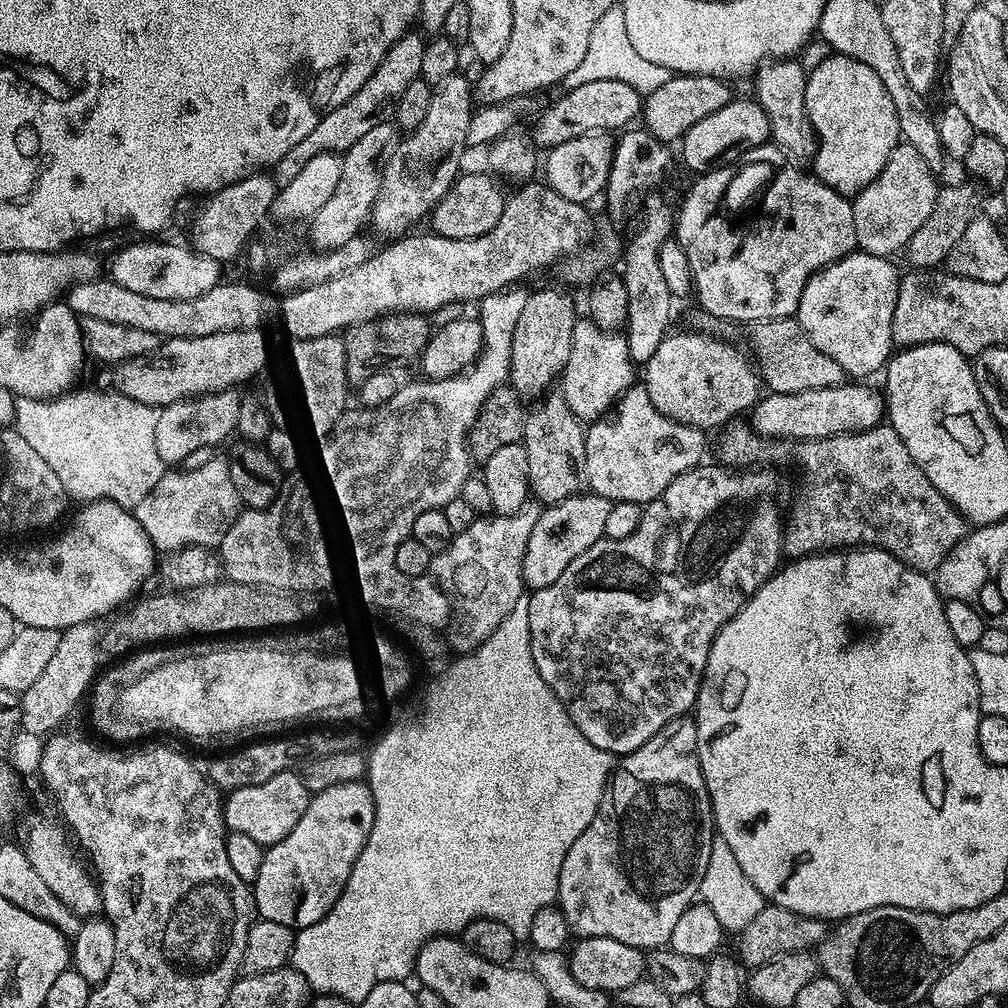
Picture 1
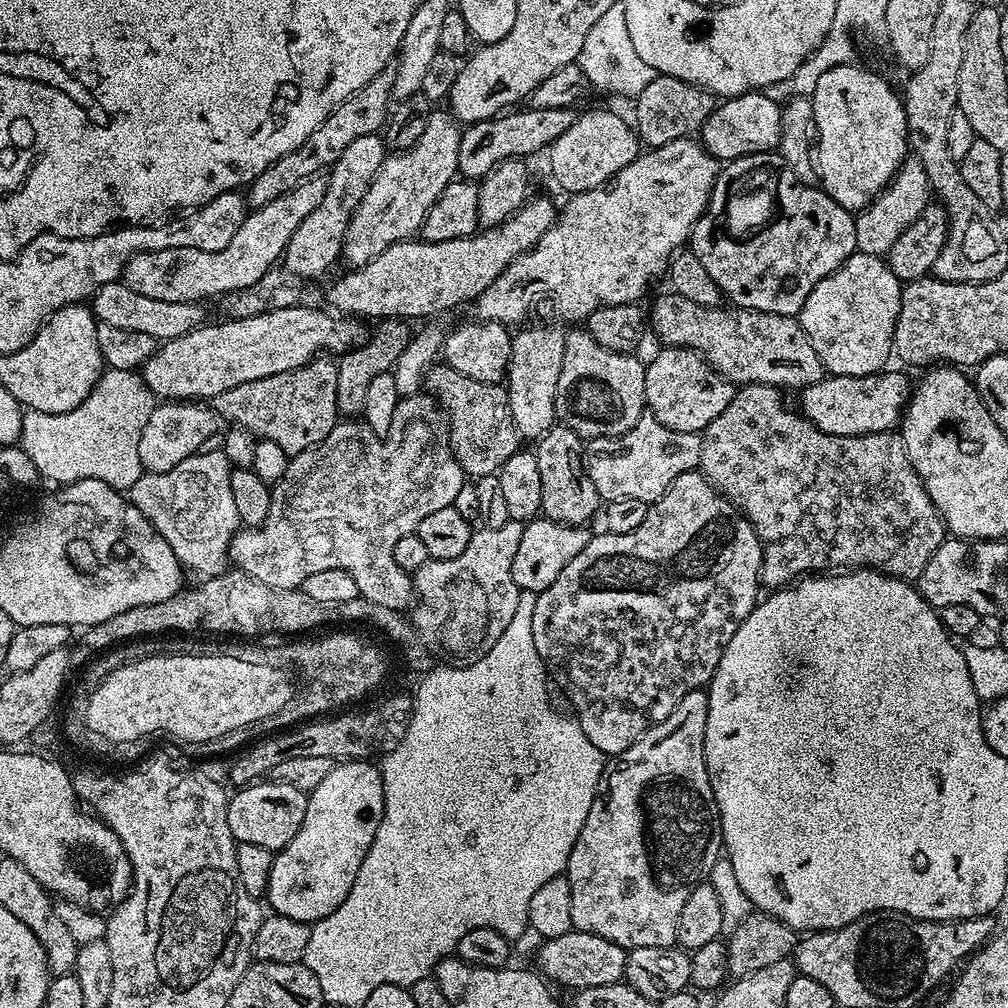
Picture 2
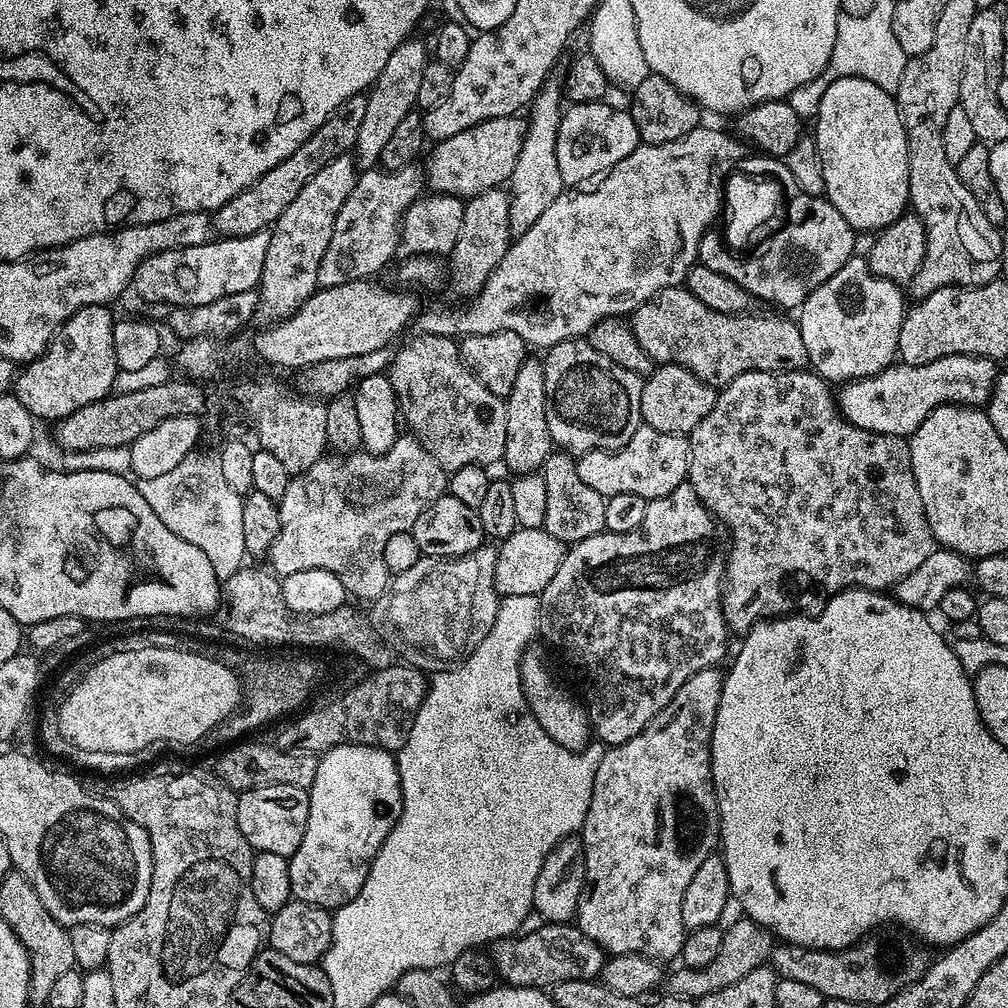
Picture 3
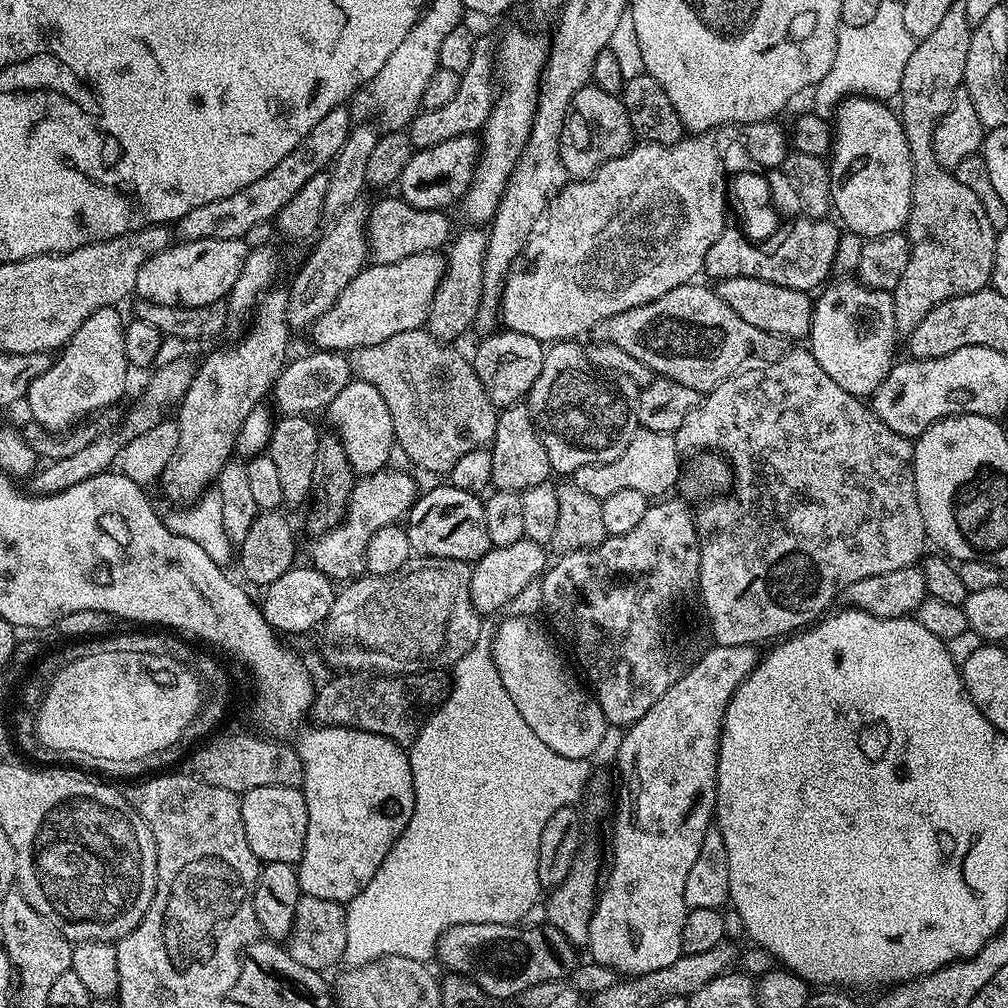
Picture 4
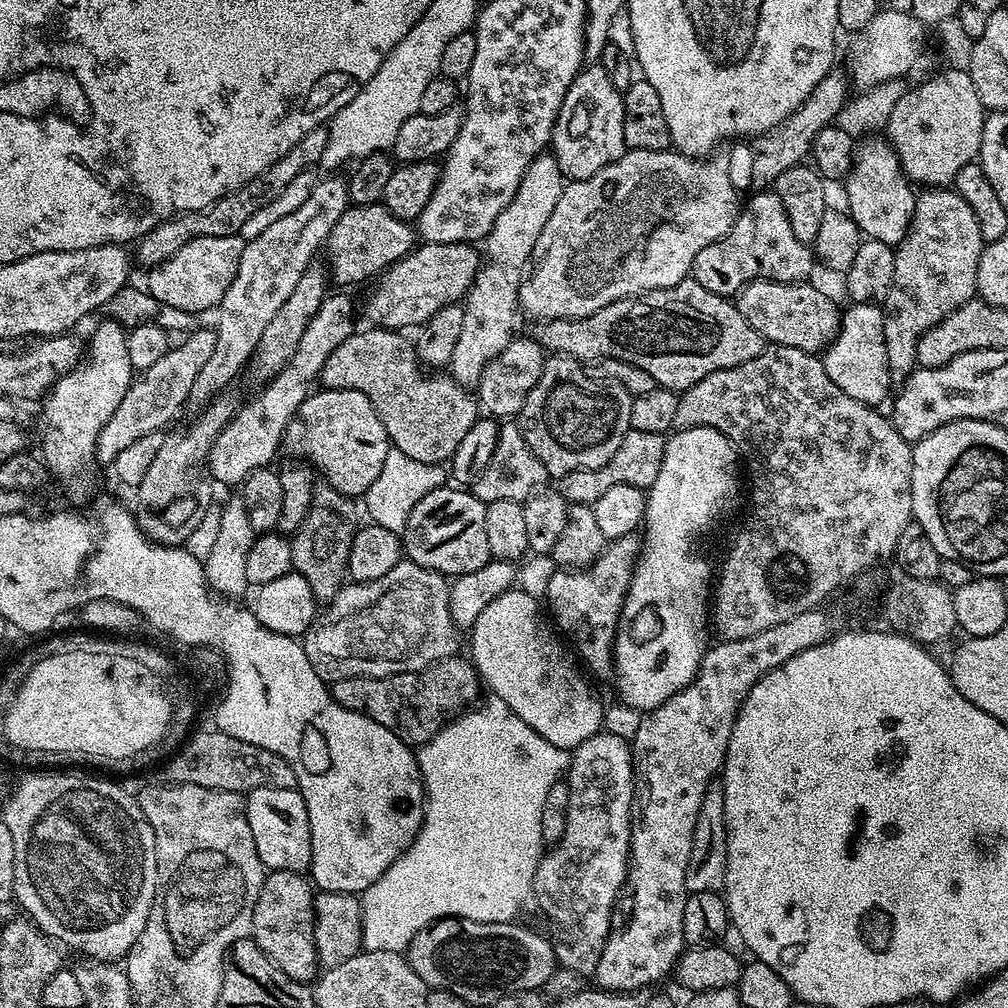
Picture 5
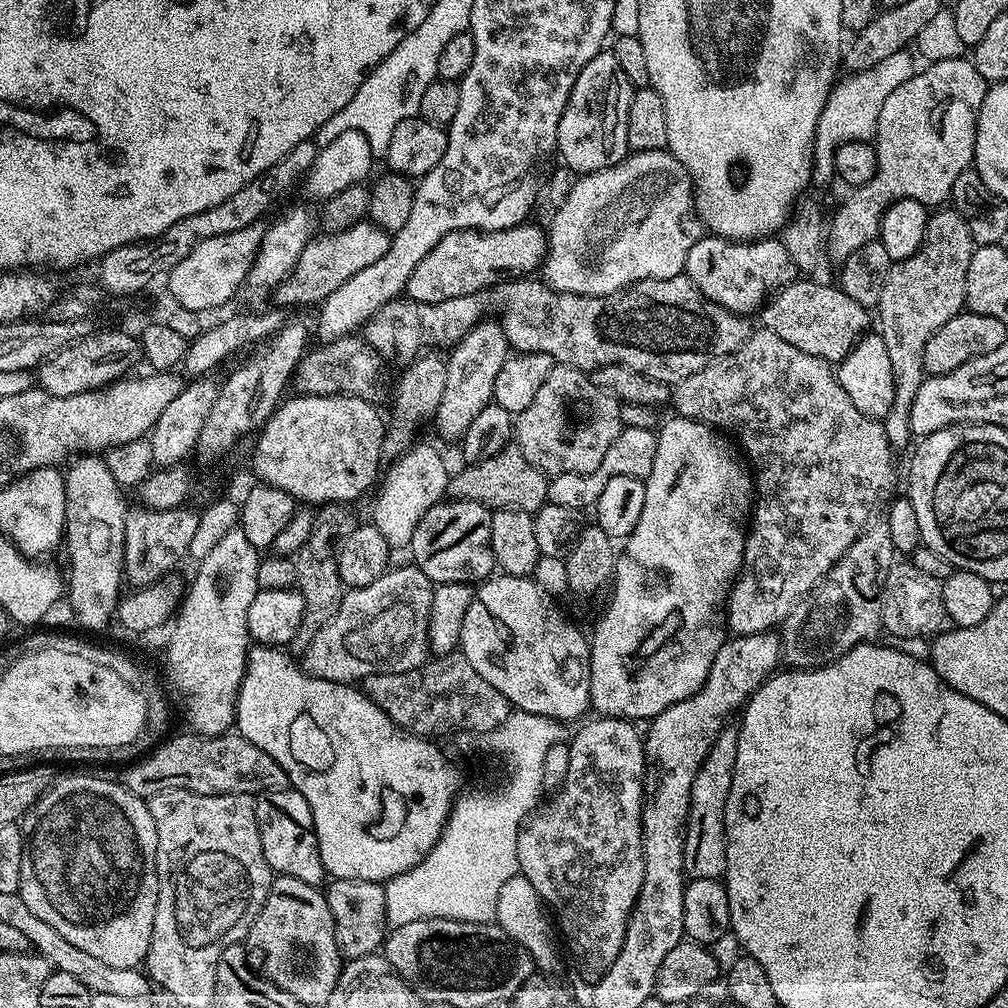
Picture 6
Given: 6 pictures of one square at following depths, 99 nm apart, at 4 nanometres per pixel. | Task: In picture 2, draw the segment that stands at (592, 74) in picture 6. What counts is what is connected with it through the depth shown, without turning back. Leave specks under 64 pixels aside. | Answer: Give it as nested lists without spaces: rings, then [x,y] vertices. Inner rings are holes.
[[[596,108],[593,112],[584,112],[575,117],[570,130],[562,134],[547,149],[548,164],[552,167],[552,176],[556,179],[556,184],[560,188],[565,188],[565,193],[575,194],[585,192],[591,188],[600,188],[605,184],[615,172],[622,170],[631,160],[638,155],[638,136],[633,125],[628,124],[616,112],[607,112],[604,108]]]

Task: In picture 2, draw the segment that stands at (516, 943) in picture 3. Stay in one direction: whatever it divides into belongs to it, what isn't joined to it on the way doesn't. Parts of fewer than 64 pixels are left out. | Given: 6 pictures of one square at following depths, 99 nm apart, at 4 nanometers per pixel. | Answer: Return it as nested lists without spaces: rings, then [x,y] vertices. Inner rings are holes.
[[[573,930],[553,940],[544,940],[534,959],[540,975],[551,981],[553,985],[561,984],[564,988],[579,990],[621,983],[624,980],[627,957],[628,952],[622,946],[606,938],[598,938],[598,934]]]

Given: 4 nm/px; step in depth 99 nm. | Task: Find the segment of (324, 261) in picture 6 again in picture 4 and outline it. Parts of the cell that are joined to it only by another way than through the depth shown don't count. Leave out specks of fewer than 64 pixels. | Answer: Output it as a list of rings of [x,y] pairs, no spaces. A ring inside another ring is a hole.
[[[388,194],[385,200],[371,205],[366,225],[368,247],[375,263],[389,264],[402,262],[402,258],[410,258],[414,254],[435,252],[449,243],[448,220],[443,211],[418,210],[401,200],[399,195]]]

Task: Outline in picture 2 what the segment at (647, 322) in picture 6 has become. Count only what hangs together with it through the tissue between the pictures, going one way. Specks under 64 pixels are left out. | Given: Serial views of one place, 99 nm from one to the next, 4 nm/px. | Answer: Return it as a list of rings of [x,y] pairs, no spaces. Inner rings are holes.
[[[667,295],[653,302],[652,312],[650,308],[650,328],[656,331],[657,338],[661,340],[659,343],[674,348],[692,348],[707,360],[715,372],[731,380],[733,385],[770,384],[781,390],[800,390],[825,379],[824,364],[818,358],[814,346],[810,346],[810,338],[806,338],[797,317],[775,316],[773,312],[755,312],[735,306],[698,306],[698,302],[690,302],[690,298]]]

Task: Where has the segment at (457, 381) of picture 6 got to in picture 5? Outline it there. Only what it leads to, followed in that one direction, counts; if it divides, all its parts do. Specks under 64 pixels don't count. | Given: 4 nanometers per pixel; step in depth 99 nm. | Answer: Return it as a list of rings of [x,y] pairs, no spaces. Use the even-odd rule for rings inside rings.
[[[550,154],[537,156],[523,175],[514,198],[498,214],[494,226],[485,236],[484,261],[463,301],[461,336],[454,346],[448,367],[449,373],[464,387],[474,388],[481,380],[486,362],[501,353],[514,338],[513,330],[520,301],[518,290],[524,280],[524,273],[527,272],[538,236],[542,234],[543,227],[554,212],[563,185],[564,177],[555,157]]]

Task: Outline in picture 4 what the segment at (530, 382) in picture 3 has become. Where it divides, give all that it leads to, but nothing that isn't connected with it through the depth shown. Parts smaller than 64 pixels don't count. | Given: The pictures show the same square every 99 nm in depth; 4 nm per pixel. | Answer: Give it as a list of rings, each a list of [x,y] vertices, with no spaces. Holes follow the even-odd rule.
[[[527,403],[511,404],[508,408],[499,409],[490,451],[493,489],[501,492],[522,493],[530,486],[538,486],[543,480],[553,475],[550,458],[546,454],[546,446],[542,446],[540,433],[537,432],[536,424],[532,421]]]

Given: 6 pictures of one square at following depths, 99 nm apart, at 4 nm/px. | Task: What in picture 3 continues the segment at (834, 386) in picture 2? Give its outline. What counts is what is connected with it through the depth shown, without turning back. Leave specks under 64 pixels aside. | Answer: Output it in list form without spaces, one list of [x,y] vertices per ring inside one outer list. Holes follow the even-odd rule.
[[[954,354],[922,366],[893,362],[878,374],[847,381],[838,392],[838,407],[851,424],[862,430],[908,438],[935,408],[944,404],[987,405],[997,375],[997,365],[985,356]]]

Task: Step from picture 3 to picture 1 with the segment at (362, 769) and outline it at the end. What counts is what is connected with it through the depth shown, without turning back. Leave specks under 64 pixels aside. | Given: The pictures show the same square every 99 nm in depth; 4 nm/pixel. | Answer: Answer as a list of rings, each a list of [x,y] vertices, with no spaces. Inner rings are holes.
[[[351,780],[315,793],[309,799],[306,814],[298,818],[298,826],[294,826],[282,842],[265,851],[258,878],[251,881],[252,898],[256,901],[259,919],[282,922],[282,926],[293,930],[314,926],[314,922],[322,919],[334,902],[338,902],[350,878],[350,870],[354,870],[354,862],[358,862],[358,854],[362,854],[362,846],[366,846],[370,826],[374,826],[374,798],[367,783]]]

